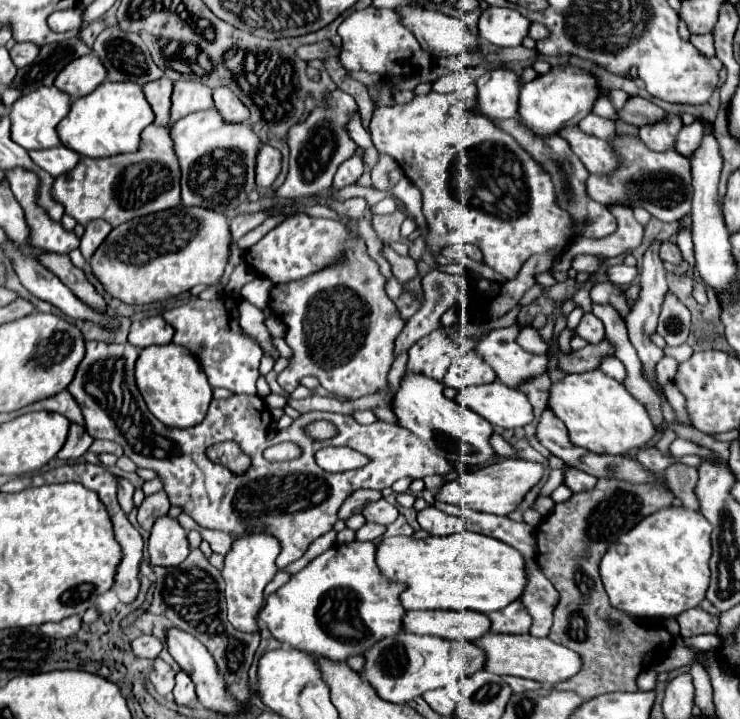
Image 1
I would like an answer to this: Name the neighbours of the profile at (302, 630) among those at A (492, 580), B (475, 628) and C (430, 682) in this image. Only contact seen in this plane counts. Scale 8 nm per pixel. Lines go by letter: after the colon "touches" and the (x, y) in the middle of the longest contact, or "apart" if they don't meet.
A: touches (390, 579)
B: touches (401, 621)
C: touches (380, 640)

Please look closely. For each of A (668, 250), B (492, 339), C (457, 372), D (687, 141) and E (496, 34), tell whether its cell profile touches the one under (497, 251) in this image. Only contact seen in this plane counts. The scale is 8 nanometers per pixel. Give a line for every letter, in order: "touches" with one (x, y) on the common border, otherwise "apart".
A: apart
B: apart
C: apart
D: apart
E: apart

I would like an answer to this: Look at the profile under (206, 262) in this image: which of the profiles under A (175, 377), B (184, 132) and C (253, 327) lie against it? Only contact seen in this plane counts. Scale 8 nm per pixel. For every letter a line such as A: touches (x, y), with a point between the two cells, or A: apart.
A: apart
B: touches (204, 208)
C: apart

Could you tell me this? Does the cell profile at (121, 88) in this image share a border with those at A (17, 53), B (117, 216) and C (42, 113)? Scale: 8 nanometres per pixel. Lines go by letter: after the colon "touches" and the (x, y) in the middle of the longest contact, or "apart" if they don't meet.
A: apart
B: touches (121, 153)
C: touches (60, 122)

